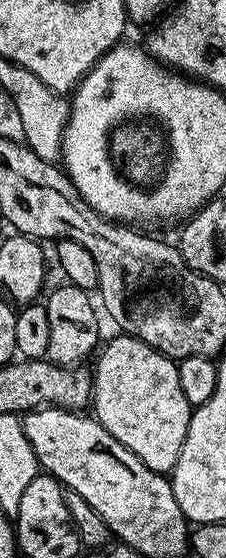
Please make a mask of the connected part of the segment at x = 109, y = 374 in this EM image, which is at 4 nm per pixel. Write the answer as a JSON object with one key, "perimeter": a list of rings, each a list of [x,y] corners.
{"perimeter":[[[136,335],[116,336],[102,344],[99,360],[93,366],[94,418],[125,449],[141,457],[149,469],[170,473],[181,457],[193,410],[191,403],[185,401],[185,393],[181,393],[176,360],[162,355]]]}

